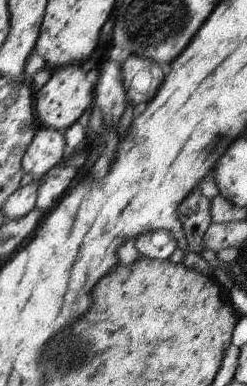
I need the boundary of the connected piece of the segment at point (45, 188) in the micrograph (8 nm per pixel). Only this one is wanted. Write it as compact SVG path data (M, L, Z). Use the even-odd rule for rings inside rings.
M56 165L50 173L39 180L36 208L51 210L55 202L65 194L65 190L71 186L75 176L77 176L77 169L73 166Z

